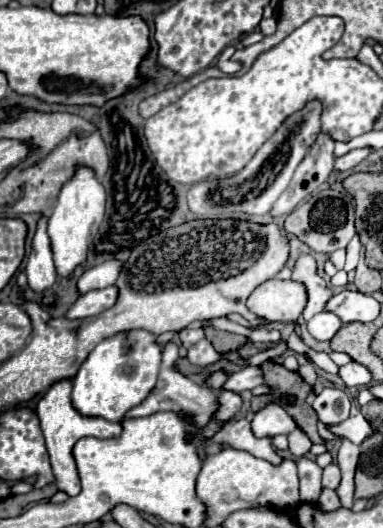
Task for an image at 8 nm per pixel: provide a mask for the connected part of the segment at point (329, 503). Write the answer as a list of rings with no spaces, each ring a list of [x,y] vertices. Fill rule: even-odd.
[[[325,488],[323,494],[321,494],[321,498],[319,498],[319,502],[317,502],[317,506],[319,506],[323,512],[335,512],[335,510],[339,510],[339,508],[341,508],[341,502],[339,502],[337,492]]]

